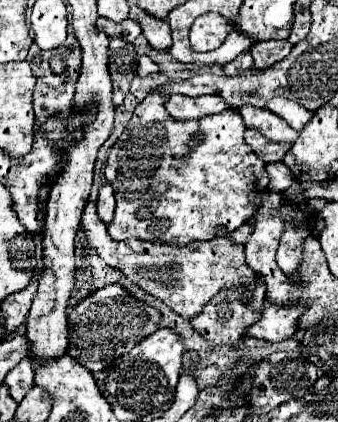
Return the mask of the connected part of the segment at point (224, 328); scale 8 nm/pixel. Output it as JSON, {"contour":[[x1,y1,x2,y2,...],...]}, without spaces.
{"contour":[[256,276,256,288,252,292,252,300,248,300,248,304,244,304,244,300,240,300,240,292,232,292,232,288,224,288,224,292,218,292,206,306,204,310,194,316,190,322,192,326,212,344,212,346,218,346,218,344,236,344,242,336,244,336,244,330,246,326,254,324,260,310,264,308,264,292,266,292,266,286,264,286,264,280,262,276]]}

